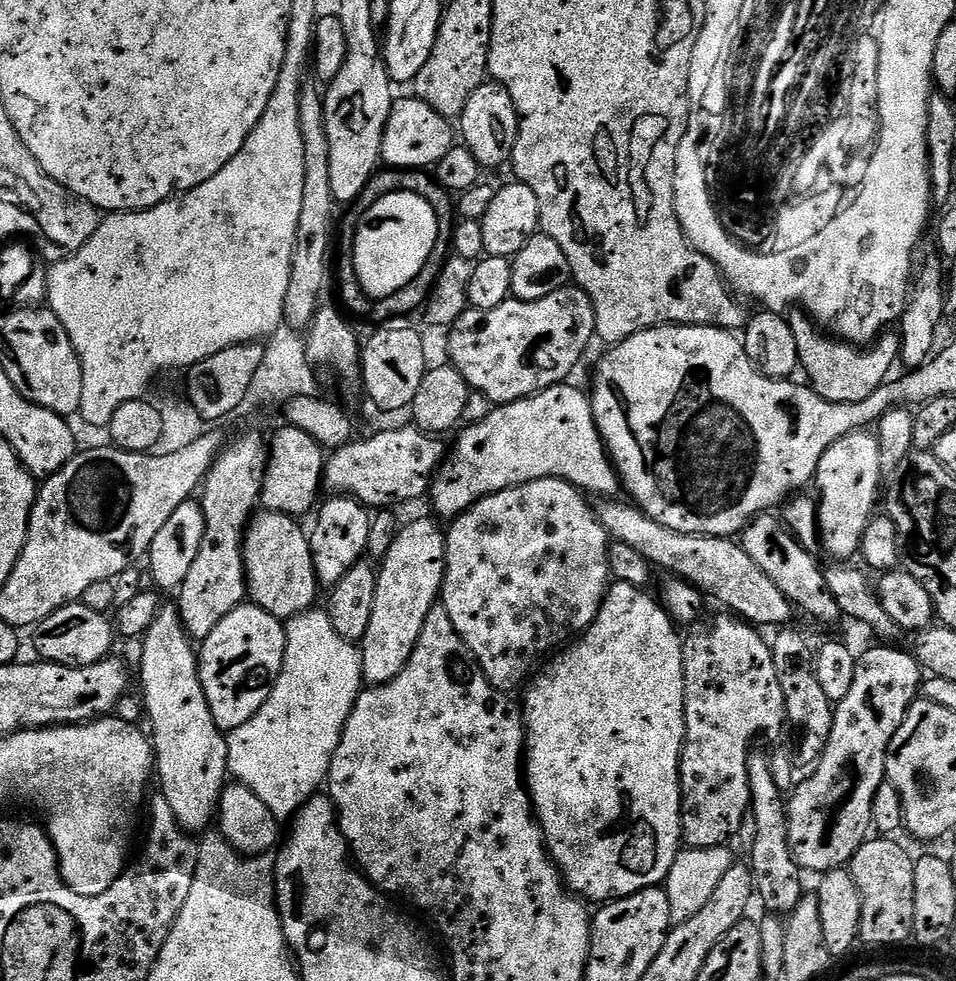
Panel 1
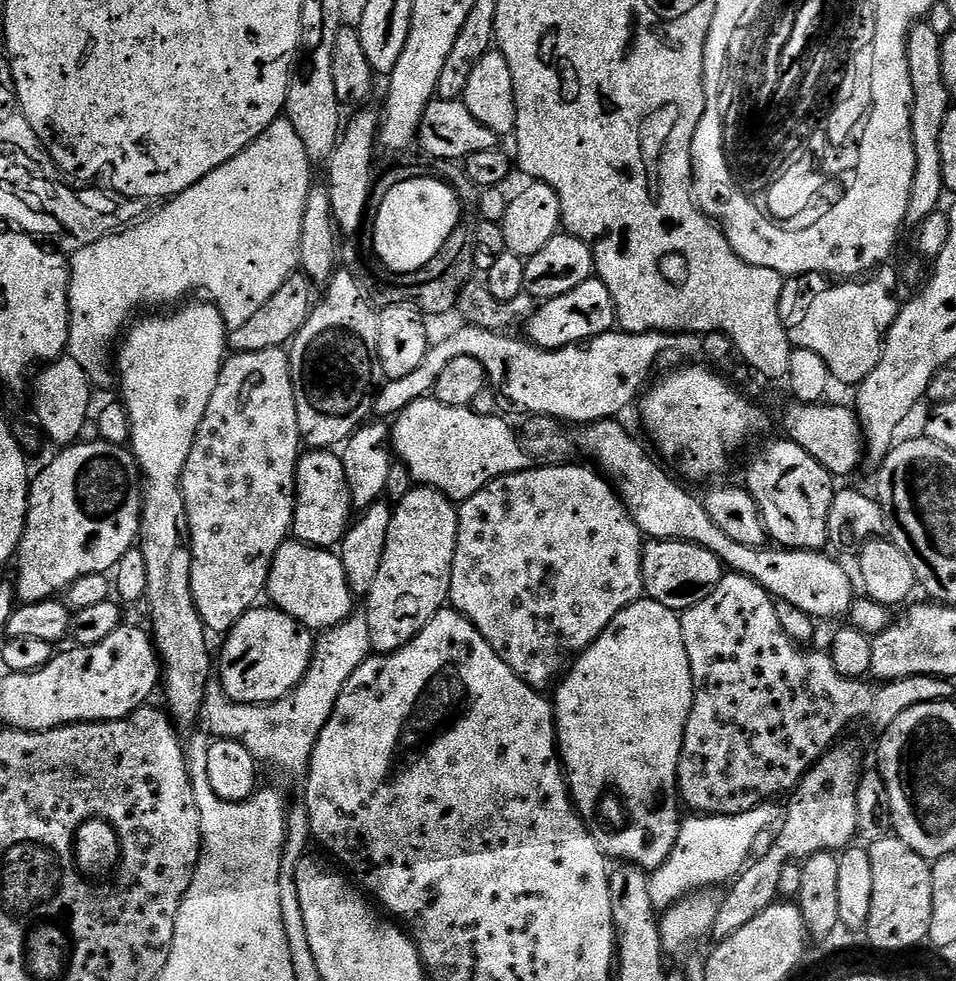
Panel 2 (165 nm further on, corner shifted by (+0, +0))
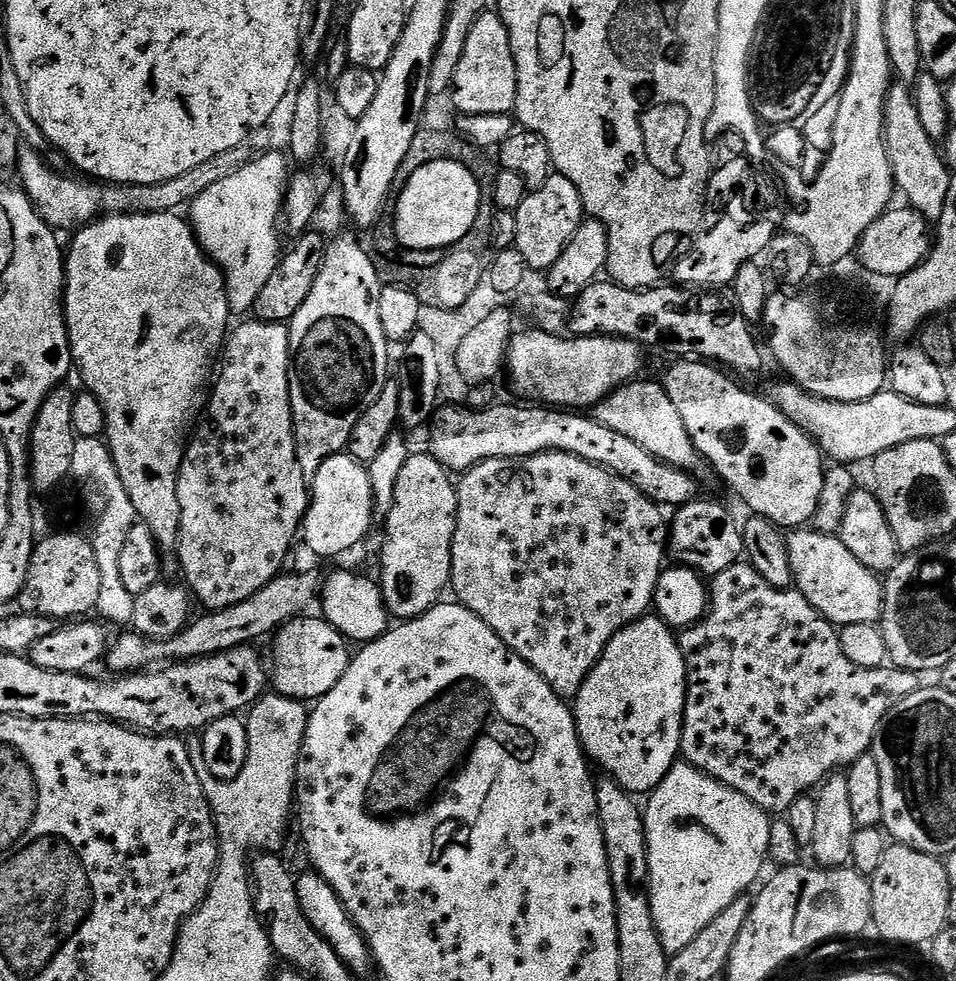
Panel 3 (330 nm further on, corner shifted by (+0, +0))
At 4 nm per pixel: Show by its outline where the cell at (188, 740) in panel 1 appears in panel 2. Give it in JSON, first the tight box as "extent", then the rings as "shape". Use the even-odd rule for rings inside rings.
{"extent":[114,303,226,726],"shape":[[[181,303],[175,310],[169,311],[172,312],[169,316],[148,314],[144,322],[133,323],[123,333],[114,356],[118,384],[120,380],[119,399],[124,405],[130,426],[128,444],[142,477],[138,546],[142,550],[142,558],[146,558],[146,605],[152,611],[150,635],[162,665],[162,692],[164,688],[164,696],[168,699],[166,708],[171,719],[180,726],[197,723],[200,707],[204,705],[204,691],[214,672],[214,656],[208,653],[210,636],[194,606],[194,594],[190,586],[192,540],[188,536],[188,515],[180,479],[186,458],[190,458],[198,426],[206,414],[206,406],[210,406],[210,394],[214,394],[218,386],[220,371],[226,359],[226,325],[215,303],[192,303]]]}

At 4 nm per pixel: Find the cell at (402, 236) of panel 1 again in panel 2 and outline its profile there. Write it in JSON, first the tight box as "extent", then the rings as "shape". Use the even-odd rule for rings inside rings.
{"extent":[370,174,462,274],"shape":[[[421,174],[394,186],[378,209],[374,226],[370,229],[372,248],[392,272],[407,274],[421,270],[435,258],[450,234],[461,227],[462,211],[455,190],[444,180],[433,179]]]}

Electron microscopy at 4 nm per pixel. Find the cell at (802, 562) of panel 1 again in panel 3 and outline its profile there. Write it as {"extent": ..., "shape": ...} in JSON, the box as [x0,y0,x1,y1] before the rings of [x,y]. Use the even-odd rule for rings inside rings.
{"extent":[594,378,702,473],"shape":[[[637,378],[618,391],[612,392],[602,403],[596,405],[594,415],[602,426],[610,426],[610,430],[618,430],[618,434],[626,434],[633,442],[638,442],[642,450],[654,454],[671,468],[681,468],[684,472],[699,473],[702,457],[690,438],[690,430],[682,423],[682,414],[678,414],[678,406],[670,398],[663,383]]]}

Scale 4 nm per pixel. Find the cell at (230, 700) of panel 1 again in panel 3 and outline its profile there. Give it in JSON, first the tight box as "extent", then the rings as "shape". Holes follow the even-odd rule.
{"extent":[270,614,350,702],"shape":[[[304,614],[295,620],[289,620],[287,624],[284,625],[283,628],[279,629],[275,633],[274,641],[276,640],[276,664],[274,660],[274,667],[271,669],[270,676],[274,681],[274,688],[276,684],[275,691],[279,693],[281,696],[290,696],[293,700],[298,700],[301,702],[315,702],[320,699],[320,697],[324,696],[330,690],[334,690],[334,685],[338,683],[338,678],[342,678],[342,674],[346,674],[346,666],[348,665],[348,661],[350,659],[350,651],[348,652],[348,647],[350,647],[349,641],[345,636],[338,631],[334,626],[330,626],[330,622],[326,619],[321,618],[319,615],[316,616],[308,616],[312,614]]]}

